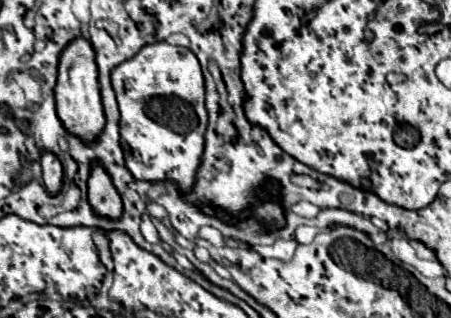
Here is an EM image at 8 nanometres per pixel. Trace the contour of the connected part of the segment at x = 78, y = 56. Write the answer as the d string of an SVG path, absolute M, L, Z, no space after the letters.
M80 35L64 47L60 55L58 83L54 87L54 93L56 93L56 111L64 127L84 141L94 141L94 137L104 127L104 111L102 111L102 101L100 101L96 53L86 37Z

